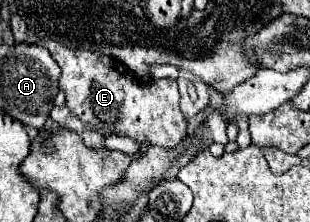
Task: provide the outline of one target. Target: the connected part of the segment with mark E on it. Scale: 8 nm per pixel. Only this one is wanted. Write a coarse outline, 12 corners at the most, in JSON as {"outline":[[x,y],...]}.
{"outline":[[28,35],[62,67],[66,107],[104,137],[164,149],[186,117],[174,79]]}

